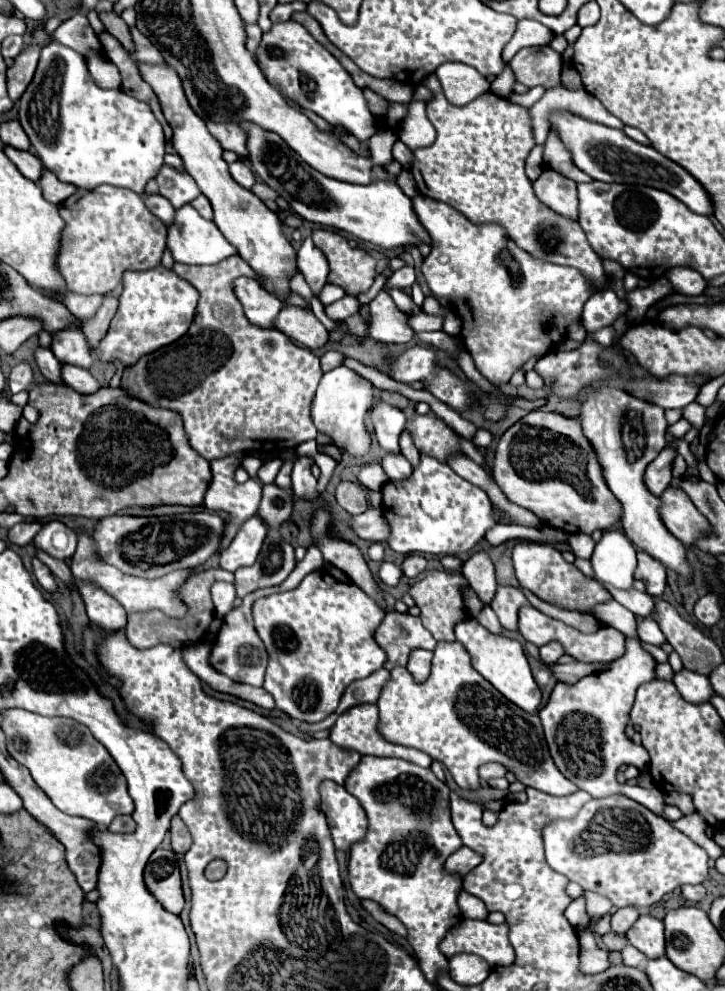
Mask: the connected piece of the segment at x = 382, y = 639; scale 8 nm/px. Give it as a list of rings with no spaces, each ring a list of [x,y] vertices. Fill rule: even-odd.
[[[396,610],[389,611],[385,615],[381,627],[375,633],[375,639],[387,653],[385,667],[388,670],[396,666],[405,667],[413,649],[423,647],[431,651],[437,645],[437,641],[423,627],[419,617],[413,617],[409,613],[399,613]]]

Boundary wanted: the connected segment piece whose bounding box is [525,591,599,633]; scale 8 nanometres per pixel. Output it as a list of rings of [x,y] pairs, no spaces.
[[[525,591],[525,597],[527,597],[529,603],[531,603],[533,607],[537,607],[541,613],[545,613],[545,615],[557,619],[557,621],[563,621],[565,625],[575,627],[575,629],[581,631],[581,633],[595,633],[595,631],[599,629],[599,623],[597,623],[591,615],[577,613],[577,611],[563,611],[563,609],[559,609],[559,607],[553,607],[553,605],[549,605],[549,603],[545,603],[545,601],[541,601],[541,599],[537,599],[537,597],[535,597],[533,593],[529,593],[529,591]]]

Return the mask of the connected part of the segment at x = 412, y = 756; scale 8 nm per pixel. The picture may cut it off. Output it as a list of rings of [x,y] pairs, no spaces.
[[[355,705],[349,711],[345,711],[335,725],[331,727],[331,735],[329,739],[345,749],[353,749],[361,755],[377,755],[377,757],[397,757],[397,759],[405,759],[411,761],[419,767],[429,767],[431,765],[431,757],[413,749],[413,747],[401,747],[399,743],[389,743],[381,733],[379,733],[379,711],[375,705]]]

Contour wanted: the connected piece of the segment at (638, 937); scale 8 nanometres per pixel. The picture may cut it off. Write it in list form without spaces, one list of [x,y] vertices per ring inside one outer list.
[[[643,913],[627,933],[627,939],[633,947],[645,953],[649,959],[659,959],[665,955],[665,937],[663,937],[663,921]]]

